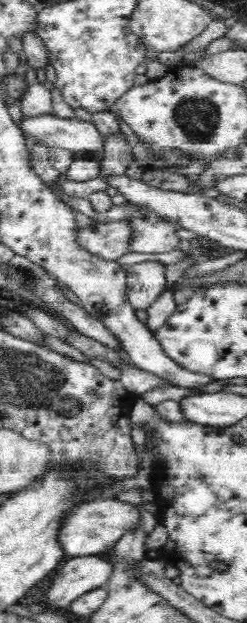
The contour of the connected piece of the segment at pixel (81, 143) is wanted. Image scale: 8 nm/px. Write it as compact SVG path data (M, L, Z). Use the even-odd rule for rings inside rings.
M48 115L28 120L23 118L20 128L28 138L36 139L40 145L70 150L76 157L98 163L101 172L105 172L103 166L105 139L92 121Z

